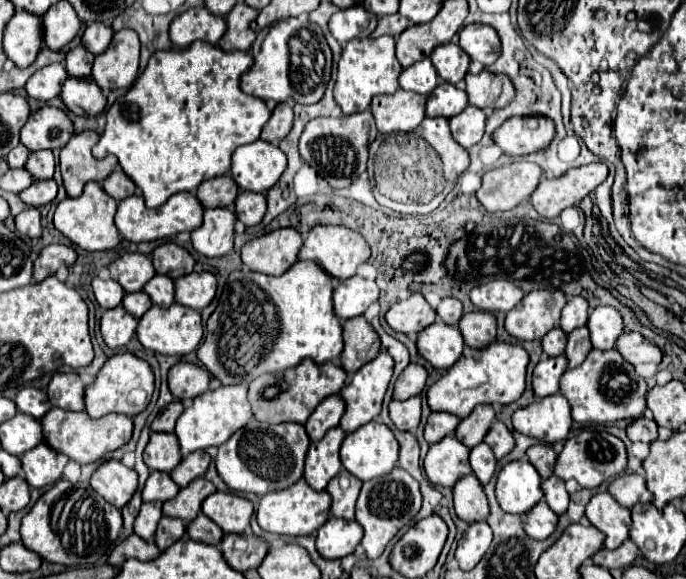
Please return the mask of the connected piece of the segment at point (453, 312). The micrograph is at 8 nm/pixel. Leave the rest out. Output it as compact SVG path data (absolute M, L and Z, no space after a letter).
M445 297L445 299L441 299L441 303L435 311L437 311L439 319L445 321L447 325L457 325L463 315L463 305L461 305L461 301L457 301L453 297Z

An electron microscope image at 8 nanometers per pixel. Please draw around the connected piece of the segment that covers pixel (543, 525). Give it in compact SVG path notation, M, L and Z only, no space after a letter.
M545 501L537 503L537 507L533 507L533 511L525 513L525 533L533 539L547 539L555 527L557 527L557 515L549 509L549 505Z

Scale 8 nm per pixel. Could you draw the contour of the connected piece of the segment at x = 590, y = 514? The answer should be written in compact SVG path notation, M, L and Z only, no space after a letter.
M607 491L595 493L587 507L585 517L595 525L601 533L605 533L605 547L615 549L625 539L629 539L629 525L631 525L631 513L627 507L621 507Z

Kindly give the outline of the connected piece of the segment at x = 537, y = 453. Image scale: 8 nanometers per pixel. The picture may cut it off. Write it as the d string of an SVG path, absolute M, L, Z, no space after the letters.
M533 445L527 449L527 459L539 471L541 479L547 479L553 475L557 453L551 449L551 445Z

